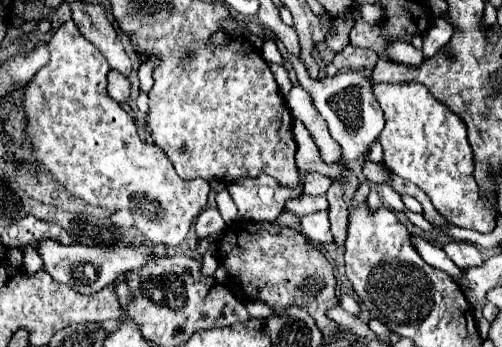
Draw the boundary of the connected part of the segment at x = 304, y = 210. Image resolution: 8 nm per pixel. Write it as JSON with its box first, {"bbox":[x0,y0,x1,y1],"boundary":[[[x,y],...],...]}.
{"bbox":[288,194,328,216],"boundary":[[[302,194],[296,200],[288,202],[288,210],[294,212],[296,216],[306,216],[306,214],[312,214],[318,210],[328,210],[328,200],[326,200],[326,196],[312,198],[308,194]]]}

